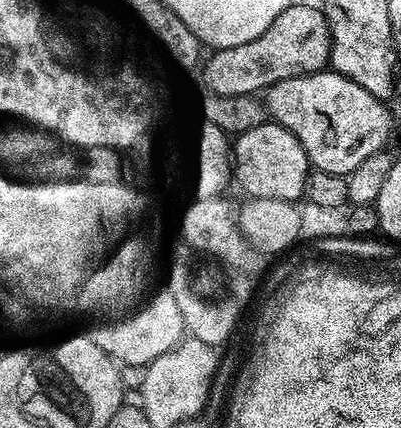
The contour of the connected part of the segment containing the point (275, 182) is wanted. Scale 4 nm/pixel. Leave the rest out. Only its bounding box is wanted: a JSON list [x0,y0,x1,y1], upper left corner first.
[232,122,311,202]

